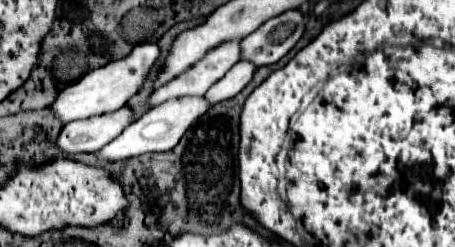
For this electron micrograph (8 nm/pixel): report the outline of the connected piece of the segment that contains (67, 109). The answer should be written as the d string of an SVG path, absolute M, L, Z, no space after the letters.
M150 42L138 44L126 58L122 58L118 62L110 62L98 70L92 70L82 80L70 84L66 90L62 90L62 94L58 94L58 98L54 100L54 104L50 108L56 112L56 116L62 124L68 124L72 120L90 118L94 114L114 112L114 110L126 106L128 100L140 92L152 66L156 64L158 56L160 56L158 44L150 44Z

